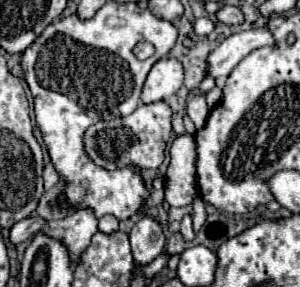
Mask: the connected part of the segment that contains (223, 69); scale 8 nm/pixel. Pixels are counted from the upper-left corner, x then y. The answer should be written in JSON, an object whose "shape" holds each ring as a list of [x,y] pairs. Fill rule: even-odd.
{"shape":[[[264,28],[232,34],[210,52],[210,58],[206,58],[206,76],[212,76],[216,82],[222,82],[236,68],[236,64],[252,50],[260,46],[274,46],[275,43],[272,34]]]}

